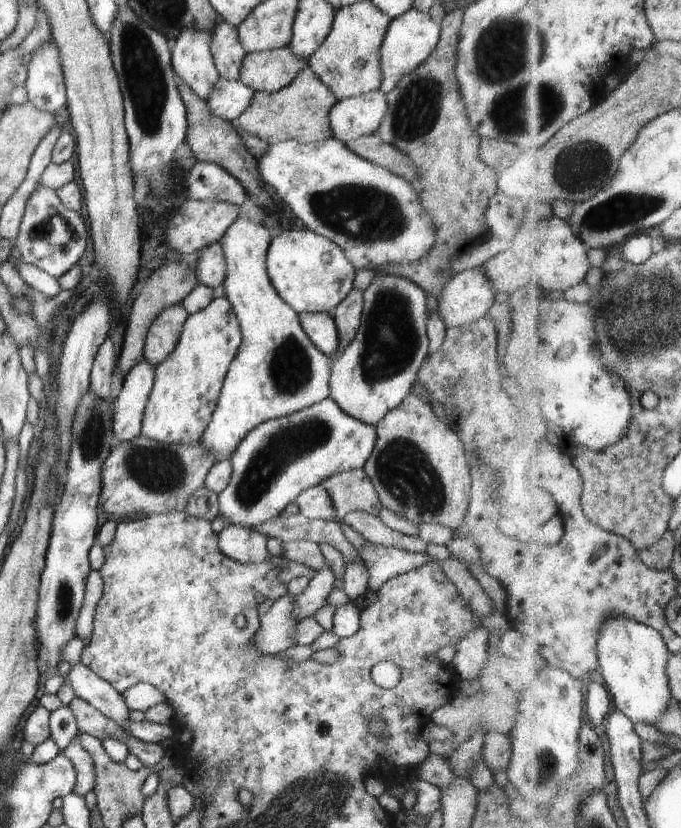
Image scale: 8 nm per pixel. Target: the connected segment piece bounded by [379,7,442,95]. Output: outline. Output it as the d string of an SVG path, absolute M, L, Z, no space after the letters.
M414 7L391 21L386 36L382 38L382 48L380 48L382 80L380 80L379 91L382 94L390 94L402 76L416 70L432 54L432 50L440 40L440 32L442 32L440 25L429 14L424 14Z

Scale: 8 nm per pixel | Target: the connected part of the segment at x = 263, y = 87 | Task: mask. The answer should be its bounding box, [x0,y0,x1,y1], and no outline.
[238,46,308,94]

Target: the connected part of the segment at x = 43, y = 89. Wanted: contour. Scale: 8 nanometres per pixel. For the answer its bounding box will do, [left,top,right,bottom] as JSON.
[25,40,66,116]

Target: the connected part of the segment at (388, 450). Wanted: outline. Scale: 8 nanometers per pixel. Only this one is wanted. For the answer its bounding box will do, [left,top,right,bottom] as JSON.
[363,391,471,529]

